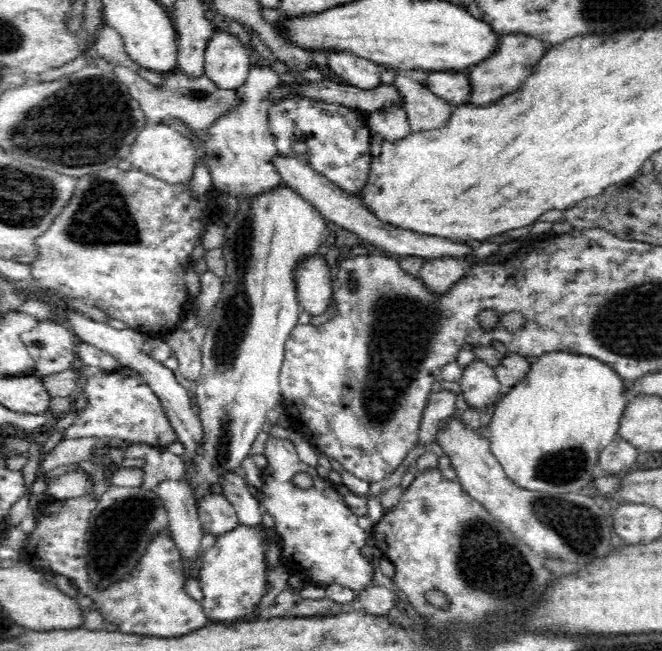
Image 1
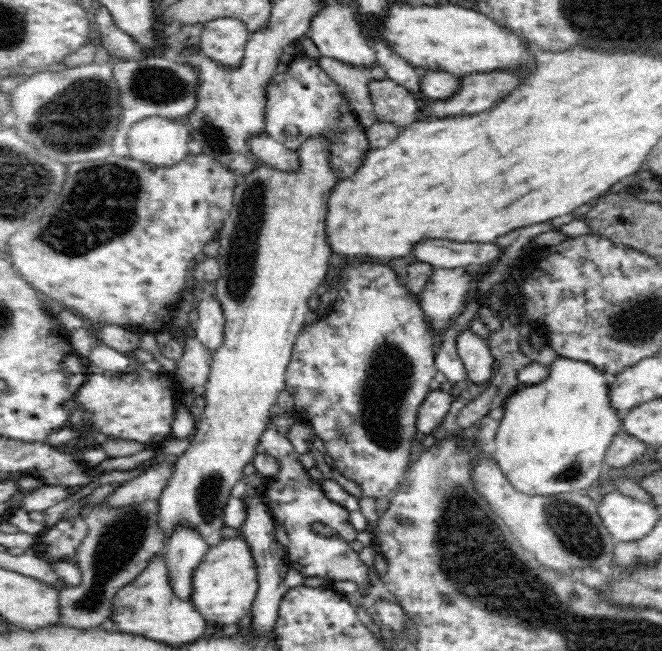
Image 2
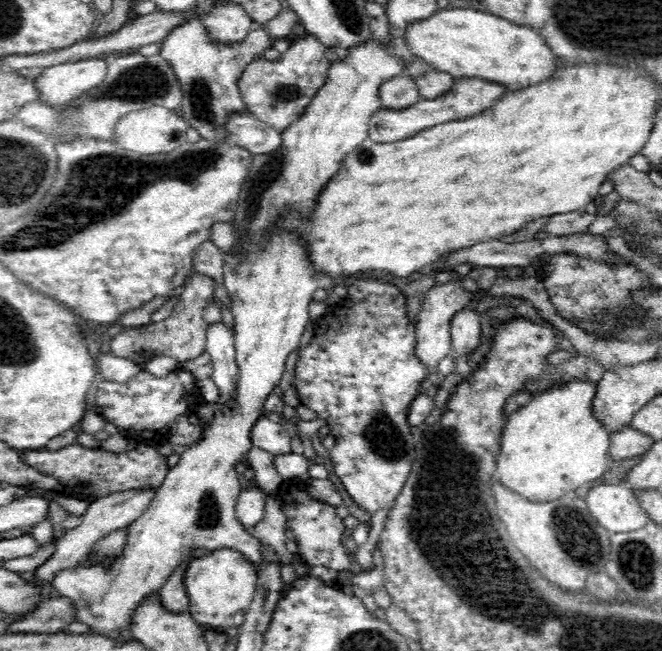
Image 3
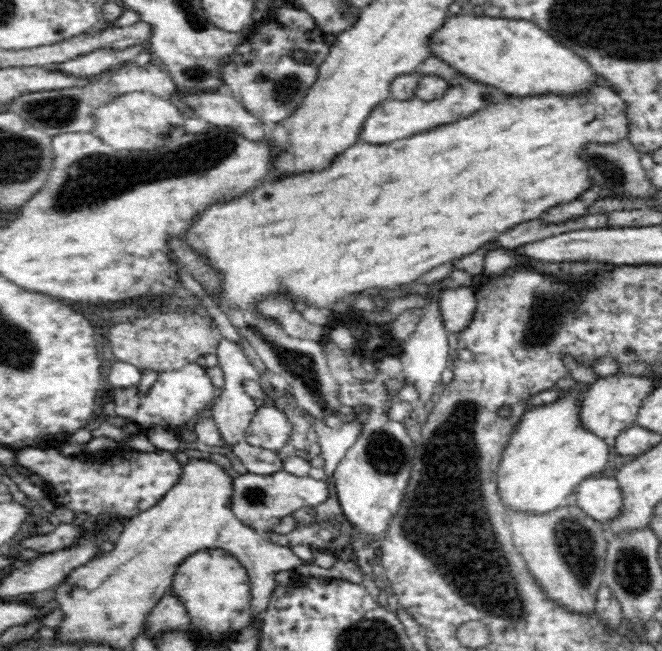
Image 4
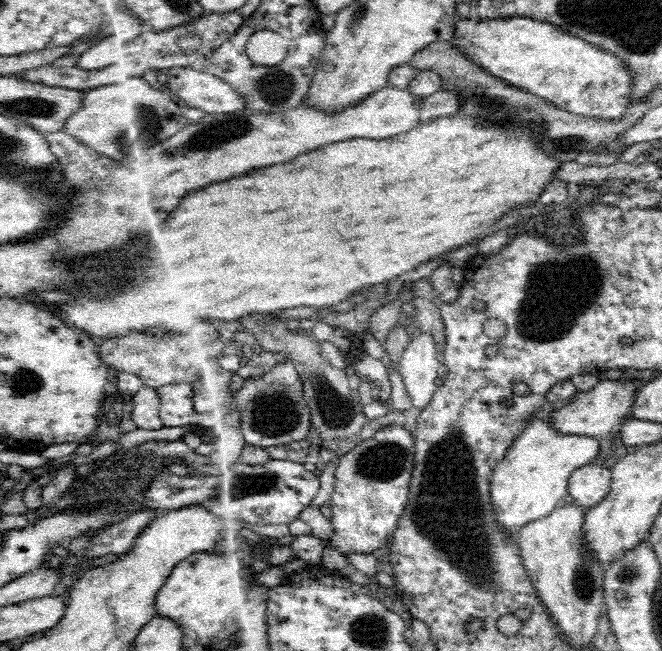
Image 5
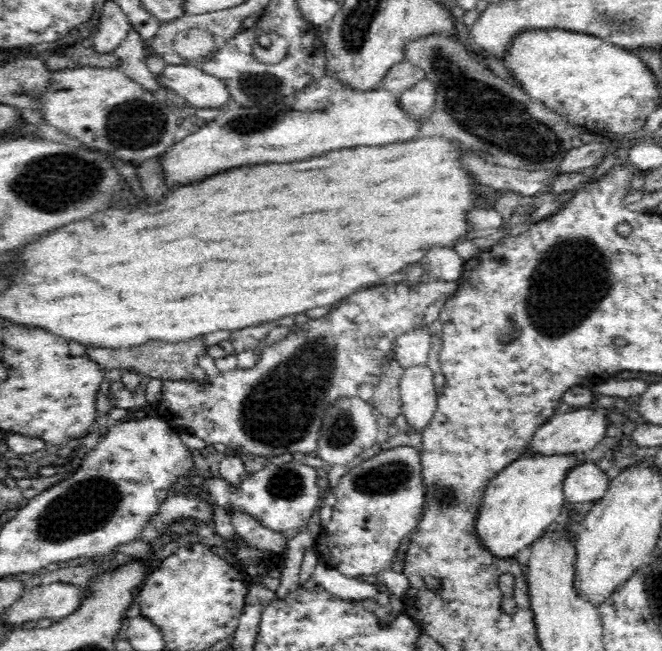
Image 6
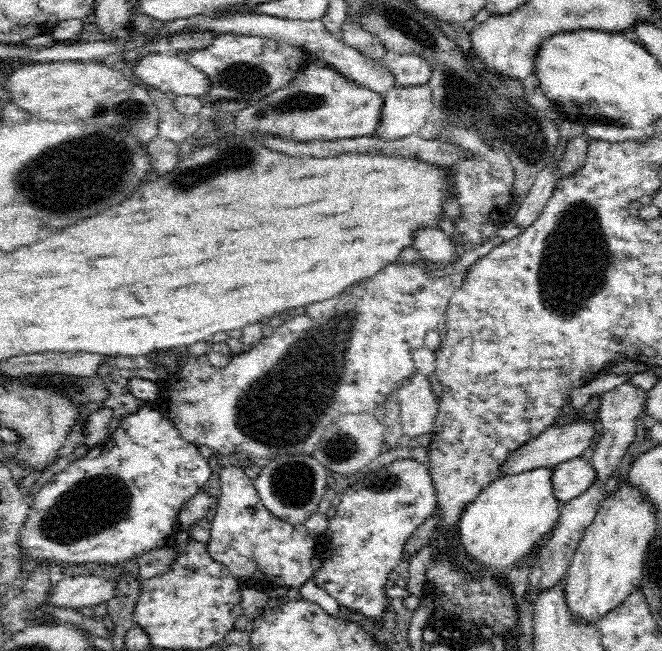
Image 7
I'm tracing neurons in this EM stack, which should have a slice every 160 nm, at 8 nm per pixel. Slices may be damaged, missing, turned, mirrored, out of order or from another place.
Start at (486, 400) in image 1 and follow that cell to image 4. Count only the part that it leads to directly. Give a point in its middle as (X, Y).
(458, 305)

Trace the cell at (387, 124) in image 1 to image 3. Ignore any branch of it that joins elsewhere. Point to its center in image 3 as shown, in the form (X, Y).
(400, 92)

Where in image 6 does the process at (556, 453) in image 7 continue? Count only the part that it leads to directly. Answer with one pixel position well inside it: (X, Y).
(566, 434)

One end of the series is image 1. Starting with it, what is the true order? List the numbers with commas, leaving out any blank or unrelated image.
1, 2, 3, 4, 5, 6, 7

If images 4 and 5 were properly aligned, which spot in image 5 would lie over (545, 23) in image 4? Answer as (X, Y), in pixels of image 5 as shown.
(544, 17)

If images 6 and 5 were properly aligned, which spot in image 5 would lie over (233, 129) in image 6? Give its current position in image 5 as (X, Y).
(232, 123)

